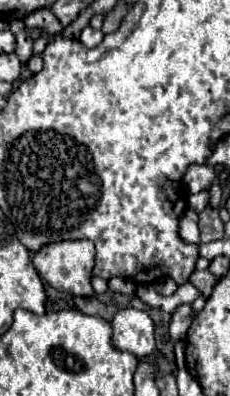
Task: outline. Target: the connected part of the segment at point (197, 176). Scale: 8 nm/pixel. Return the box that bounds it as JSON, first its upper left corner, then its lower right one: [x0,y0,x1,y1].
[182,164,214,194]

